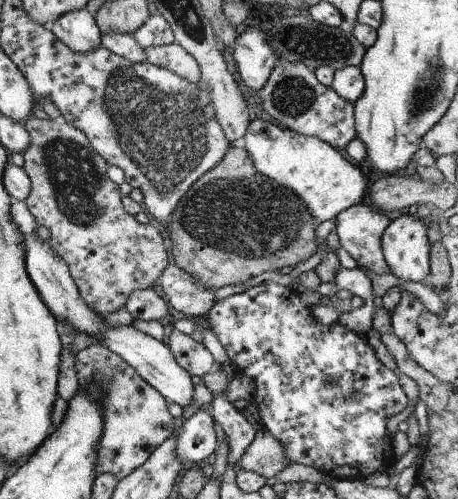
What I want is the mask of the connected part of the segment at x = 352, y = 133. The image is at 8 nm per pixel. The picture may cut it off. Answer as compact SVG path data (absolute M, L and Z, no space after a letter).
M280 60L259 93L265 114L283 128L320 138L340 151L357 137L353 104L342 100L331 86L324 86L302 62Z

